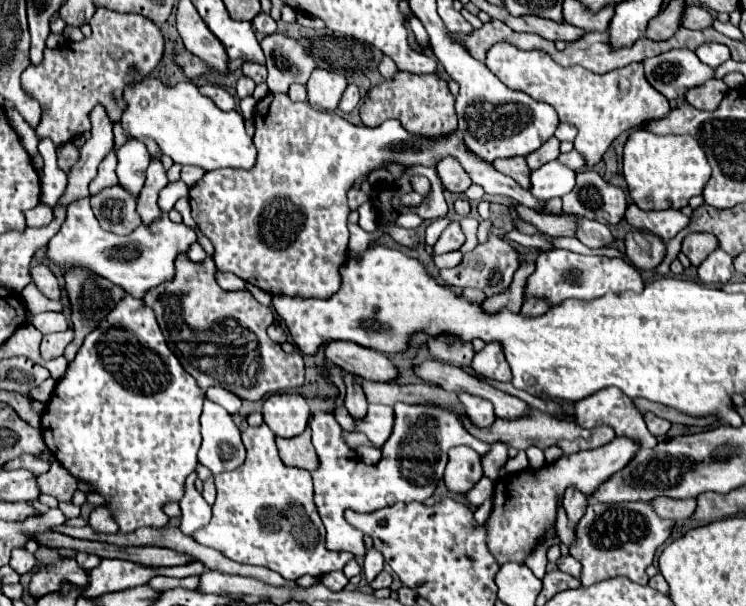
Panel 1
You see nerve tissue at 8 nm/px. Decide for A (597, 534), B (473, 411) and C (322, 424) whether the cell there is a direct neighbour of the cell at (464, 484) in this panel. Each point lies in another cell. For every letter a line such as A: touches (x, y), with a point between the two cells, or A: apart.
A: apart
B: apart
C: touches (461, 445)

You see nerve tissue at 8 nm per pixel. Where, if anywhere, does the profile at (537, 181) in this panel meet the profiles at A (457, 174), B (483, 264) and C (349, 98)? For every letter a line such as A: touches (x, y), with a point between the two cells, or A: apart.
A: apart
B: apart
C: apart

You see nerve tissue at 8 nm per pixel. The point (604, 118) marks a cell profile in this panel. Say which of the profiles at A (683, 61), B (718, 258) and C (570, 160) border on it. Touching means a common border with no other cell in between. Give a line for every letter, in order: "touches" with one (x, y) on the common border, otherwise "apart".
A: touches (652, 85)
B: apart
C: touches (581, 155)

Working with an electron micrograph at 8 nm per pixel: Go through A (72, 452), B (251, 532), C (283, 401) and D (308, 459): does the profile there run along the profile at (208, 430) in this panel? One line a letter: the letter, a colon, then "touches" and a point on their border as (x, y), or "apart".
A: touches (200, 431)
B: touches (244, 459)
C: apart
D: apart

